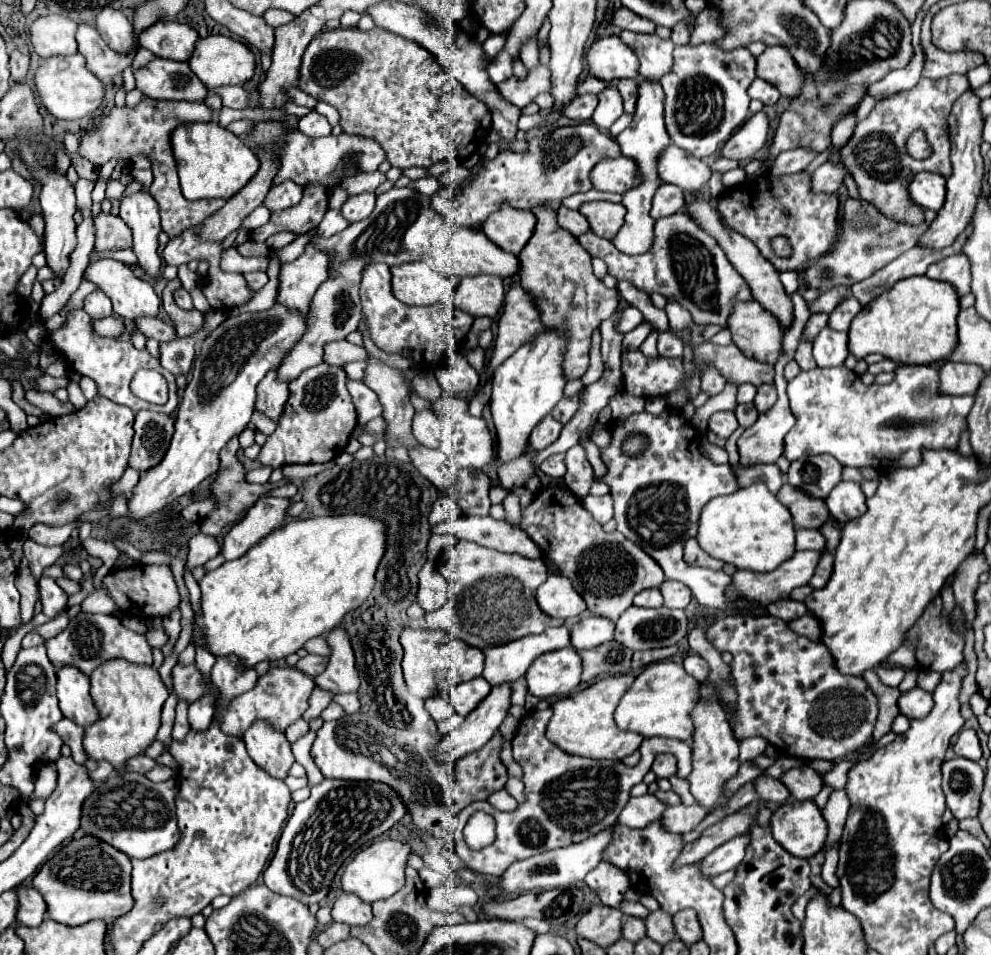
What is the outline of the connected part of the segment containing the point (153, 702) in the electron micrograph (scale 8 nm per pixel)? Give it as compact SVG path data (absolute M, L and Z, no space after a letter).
M108 659L92 671L90 695L100 711L100 719L86 727L84 751L90 759L106 759L114 767L122 767L130 757L142 755L144 747L154 741L160 727L160 711L170 691L152 665Z

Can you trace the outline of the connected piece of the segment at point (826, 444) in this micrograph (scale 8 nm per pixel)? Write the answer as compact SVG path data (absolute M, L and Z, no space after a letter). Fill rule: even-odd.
M900 365L896 369L896 379L890 385L862 385L860 377L846 367L832 369L812 369L800 373L796 379L788 383L788 399L790 409L796 417L796 425L790 429L786 437L784 455L788 461L794 461L802 455L818 455L830 453L842 465L862 467L870 465L880 473L888 473L896 467L914 467L920 463L920 449L942 449L958 447L960 431L966 429L966 415L974 405L974 397L962 395L944 395L940 393L938 371L930 365Z

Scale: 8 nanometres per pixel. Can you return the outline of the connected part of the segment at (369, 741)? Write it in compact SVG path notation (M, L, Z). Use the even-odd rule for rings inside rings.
M364 713L344 715L338 721L324 723L312 745L312 759L328 779L350 779L350 781L376 781L392 787L406 811L412 817L412 827L428 833L430 837L442 839L456 827L458 813L474 803L486 801L494 791L504 789L508 781L506 767L500 761L502 733L496 731L492 739L478 751L464 755L454 765L444 765L436 759L434 747L442 741L442 735L428 731L394 729L380 719L372 719ZM388 733L388 743L384 735Z

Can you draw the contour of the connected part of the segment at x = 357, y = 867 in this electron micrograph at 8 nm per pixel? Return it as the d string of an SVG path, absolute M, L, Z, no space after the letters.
M390 839L372 843L370 847L362 849L346 867L342 875L342 891L356 895L362 903L374 903L374 901L392 897L404 885L404 867L406 867L408 855L410 855L410 849L404 843L390 841Z

